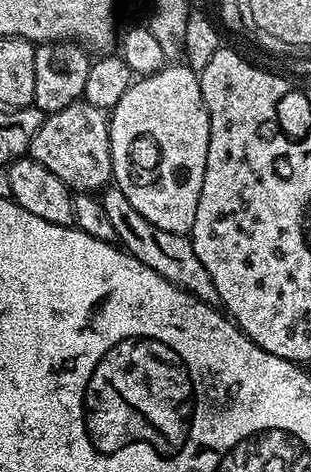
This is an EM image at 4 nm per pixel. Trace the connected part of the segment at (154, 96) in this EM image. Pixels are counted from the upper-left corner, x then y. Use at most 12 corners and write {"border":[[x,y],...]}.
{"border":[[199,74],[137,78],[108,121],[112,178],[188,235],[210,117]]}

